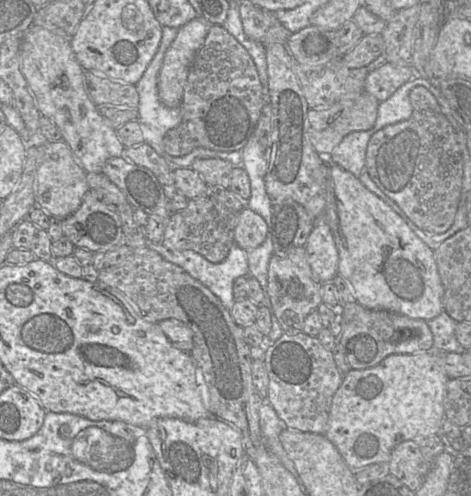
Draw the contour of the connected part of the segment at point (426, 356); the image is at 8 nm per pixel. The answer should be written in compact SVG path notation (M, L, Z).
M418 352L415 354L391 354L372 368L350 369L343 376L342 383L333 396L329 419L327 423L327 429L324 435L337 448L346 464L354 471L370 464L388 463L394 447L399 443L406 440L423 438L437 434L437 432L441 428L442 420L444 417L443 403L446 383L448 379L449 378L443 372L442 367L437 363L437 354L435 352Z

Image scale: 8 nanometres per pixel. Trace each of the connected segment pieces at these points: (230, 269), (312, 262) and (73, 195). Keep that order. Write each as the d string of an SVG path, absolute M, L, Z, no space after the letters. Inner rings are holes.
M147 238L146 247L159 253L166 261L181 267L209 288L228 310L236 301L233 296L234 280L249 275L247 252L236 244L220 263L212 263L193 250L169 250L161 243Z
M325 213L315 219L304 247L307 261L319 282L333 281L338 275L339 254Z
M44 142L42 145L44 155L35 181L36 206L51 217L65 219L80 207L85 193L89 190L86 172L66 142Z

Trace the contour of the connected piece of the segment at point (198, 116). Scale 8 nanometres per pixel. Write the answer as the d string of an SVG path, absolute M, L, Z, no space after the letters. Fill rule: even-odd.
M212 25L187 77L181 104L182 120L178 126L166 132L164 150L174 157L185 156L196 148L221 152L240 151L252 135L263 106L263 87L252 58L222 25Z

